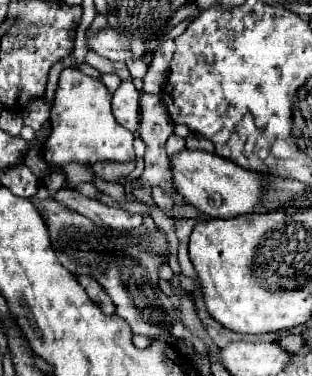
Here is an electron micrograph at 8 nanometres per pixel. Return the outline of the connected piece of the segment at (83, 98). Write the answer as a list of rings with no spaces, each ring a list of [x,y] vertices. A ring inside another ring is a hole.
[[[66,67],[60,73],[58,91],[50,115],[52,133],[44,145],[44,159],[50,167],[60,169],[64,173],[64,167],[70,163],[92,167],[94,163],[102,161],[128,163],[136,159],[132,145],[134,135],[116,123],[110,99],[112,95],[100,79],[92,79],[76,67]]]

